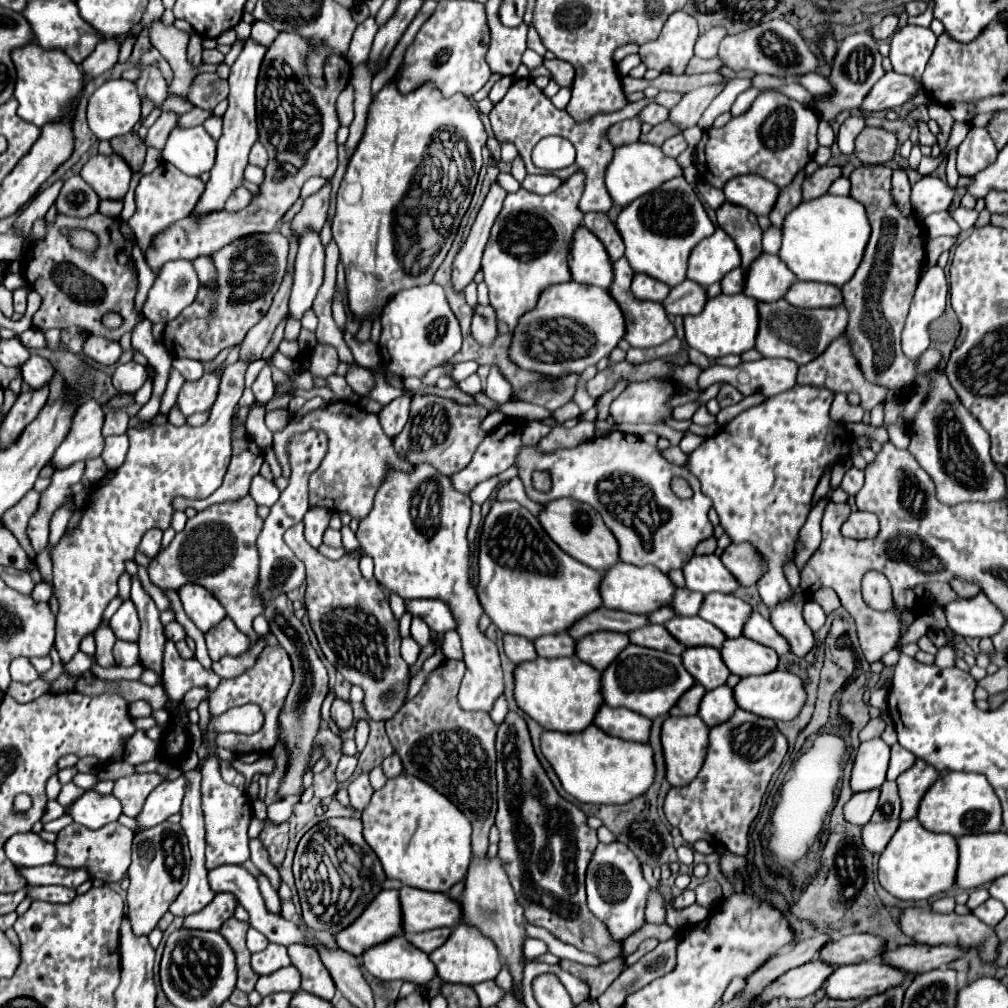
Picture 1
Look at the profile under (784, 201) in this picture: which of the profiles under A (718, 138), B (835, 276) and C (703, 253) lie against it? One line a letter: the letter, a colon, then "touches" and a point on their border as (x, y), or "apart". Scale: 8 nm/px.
A: touches (792, 180)
B: touches (790, 212)
C: apart

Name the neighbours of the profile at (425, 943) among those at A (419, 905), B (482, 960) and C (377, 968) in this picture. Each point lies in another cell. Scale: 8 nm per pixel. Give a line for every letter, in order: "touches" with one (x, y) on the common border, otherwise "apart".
A: touches (428, 930)
B: touches (442, 944)
C: touches (414, 945)

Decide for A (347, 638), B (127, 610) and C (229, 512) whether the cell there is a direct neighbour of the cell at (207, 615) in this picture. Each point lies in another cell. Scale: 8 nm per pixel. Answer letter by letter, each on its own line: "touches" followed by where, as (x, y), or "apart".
A: apart
B: apart
C: touches (208, 591)

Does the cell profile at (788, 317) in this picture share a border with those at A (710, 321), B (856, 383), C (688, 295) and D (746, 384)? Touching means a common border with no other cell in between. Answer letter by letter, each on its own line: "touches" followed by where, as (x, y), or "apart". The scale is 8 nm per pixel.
A: touches (758, 326)
B: touches (823, 351)
C: apart
D: touches (783, 357)

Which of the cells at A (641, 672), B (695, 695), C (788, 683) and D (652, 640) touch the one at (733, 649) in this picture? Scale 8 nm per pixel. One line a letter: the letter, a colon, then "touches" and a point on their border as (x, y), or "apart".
A: apart
B: apart
C: touches (759, 675)
D: apart

